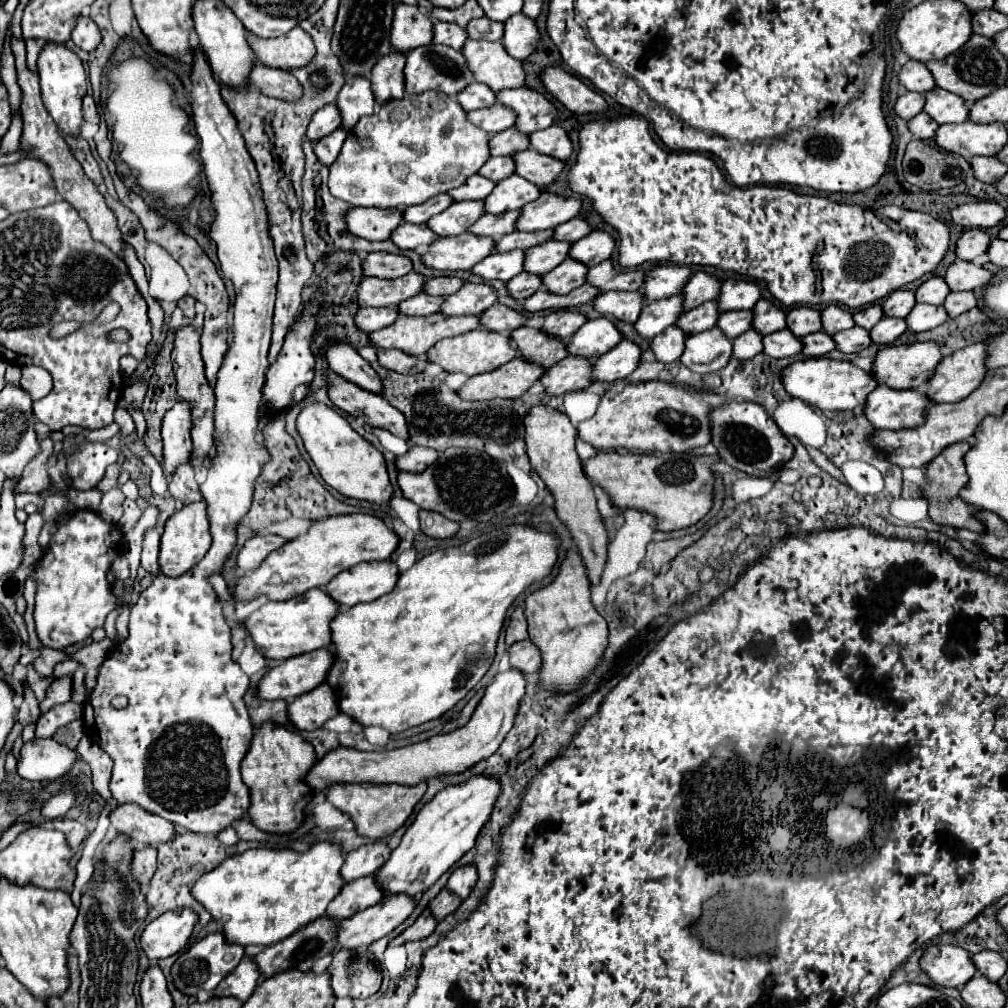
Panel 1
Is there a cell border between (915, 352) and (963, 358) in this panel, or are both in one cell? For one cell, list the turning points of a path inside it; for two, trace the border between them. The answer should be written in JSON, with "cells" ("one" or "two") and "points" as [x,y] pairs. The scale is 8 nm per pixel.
{"cells":"two","points":[[922,391],[924,385],[926,385],[926,383],[928,382],[928,379],[932,377],[936,365],[939,365],[939,362],[945,357]]}

